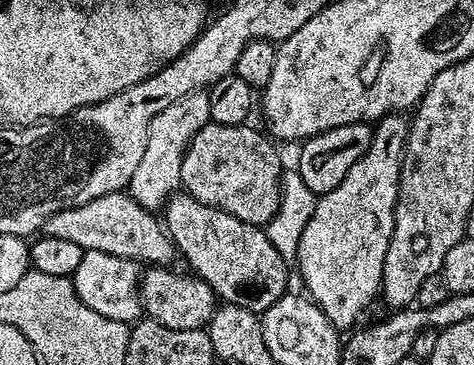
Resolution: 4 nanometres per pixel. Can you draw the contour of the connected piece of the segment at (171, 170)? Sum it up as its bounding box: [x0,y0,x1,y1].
[128,89,211,211]

